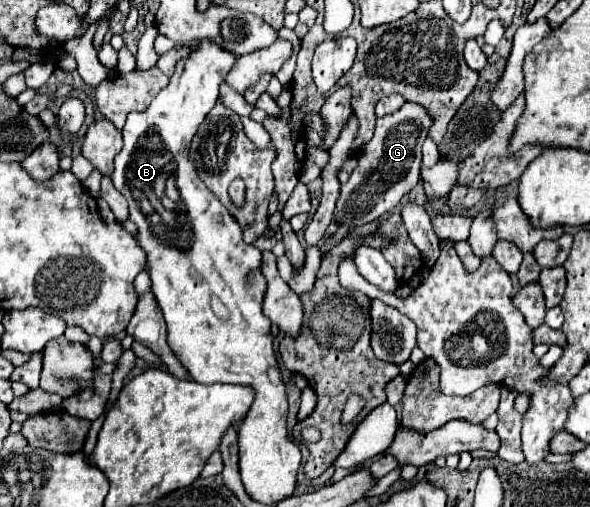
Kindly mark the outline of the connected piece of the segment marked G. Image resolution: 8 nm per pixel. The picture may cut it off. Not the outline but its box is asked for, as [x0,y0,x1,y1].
[335,102,433,228]

